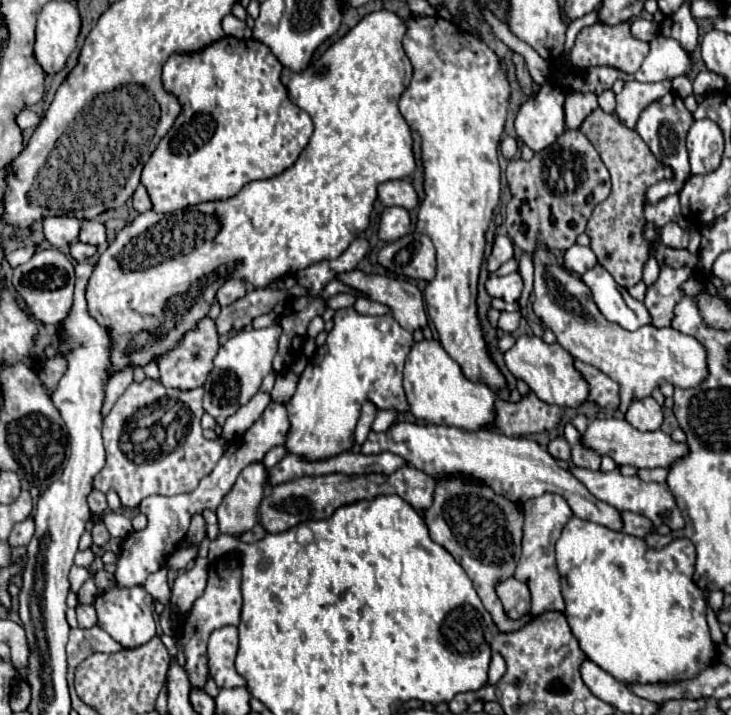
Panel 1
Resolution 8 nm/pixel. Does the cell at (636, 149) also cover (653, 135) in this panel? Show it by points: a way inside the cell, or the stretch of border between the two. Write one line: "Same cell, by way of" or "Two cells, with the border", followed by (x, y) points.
Two cells, with the border (635, 129), (637, 134), (641, 136), (645, 144), (650, 148), (650, 151), (655, 155), (655, 158), (664, 167), (670, 168), (671, 172)

